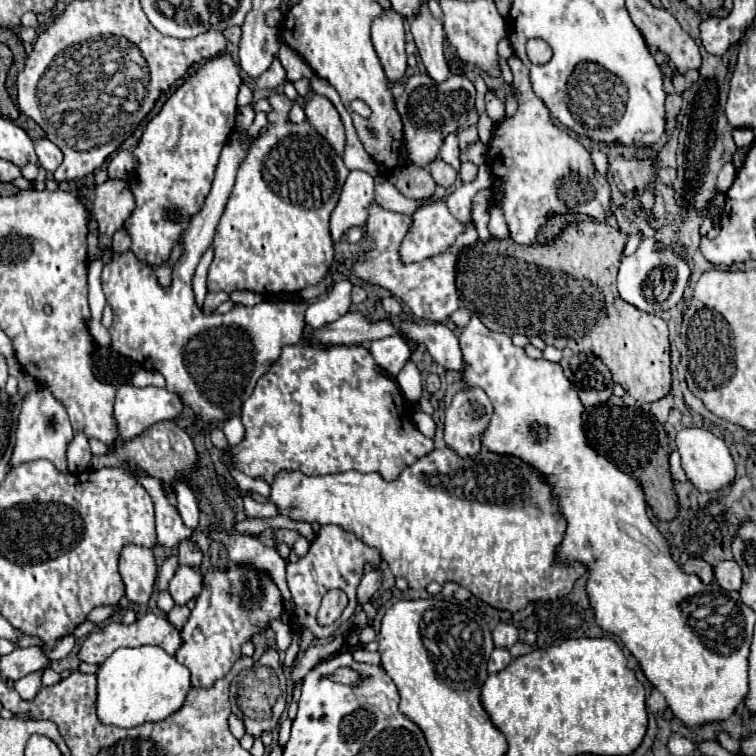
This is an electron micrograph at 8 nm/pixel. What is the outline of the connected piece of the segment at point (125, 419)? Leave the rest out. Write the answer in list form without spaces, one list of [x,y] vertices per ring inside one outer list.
[[[123,384],[117,390],[115,408],[113,408],[113,418],[117,422],[117,440],[119,442],[133,440],[135,436],[139,436],[149,426],[163,422],[163,420],[173,420],[181,412],[181,408],[183,408],[181,398],[173,392],[167,392],[165,388],[155,388],[155,386],[137,388],[133,384]]]

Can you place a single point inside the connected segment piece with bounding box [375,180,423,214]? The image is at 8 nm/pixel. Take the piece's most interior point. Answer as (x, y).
(387, 196)

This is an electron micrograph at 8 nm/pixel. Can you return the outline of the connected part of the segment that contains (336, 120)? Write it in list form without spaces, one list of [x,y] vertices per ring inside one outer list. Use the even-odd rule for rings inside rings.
[[[313,94],[305,102],[305,114],[309,124],[333,146],[333,150],[337,150],[337,154],[343,154],[345,128],[335,106],[325,96]]]

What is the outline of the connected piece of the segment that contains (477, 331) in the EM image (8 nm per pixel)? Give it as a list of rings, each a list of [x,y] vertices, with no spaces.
[[[477,316],[461,332],[459,344],[463,352],[461,382],[467,388],[483,388],[493,404],[493,416],[481,436],[481,444],[489,452],[521,458],[549,482],[561,516],[567,522],[563,542],[557,546],[557,562],[585,564],[589,572],[585,590],[595,610],[597,626],[621,638],[623,646],[643,668],[647,680],[665,696],[669,708],[685,726],[701,726],[729,718],[749,692],[747,658],[755,612],[741,602],[739,592],[727,592],[717,582],[703,584],[697,574],[685,574],[673,560],[669,542],[647,516],[641,484],[589,446],[583,430],[585,406],[565,378],[561,364],[545,358],[529,358],[507,334],[489,330]]]

